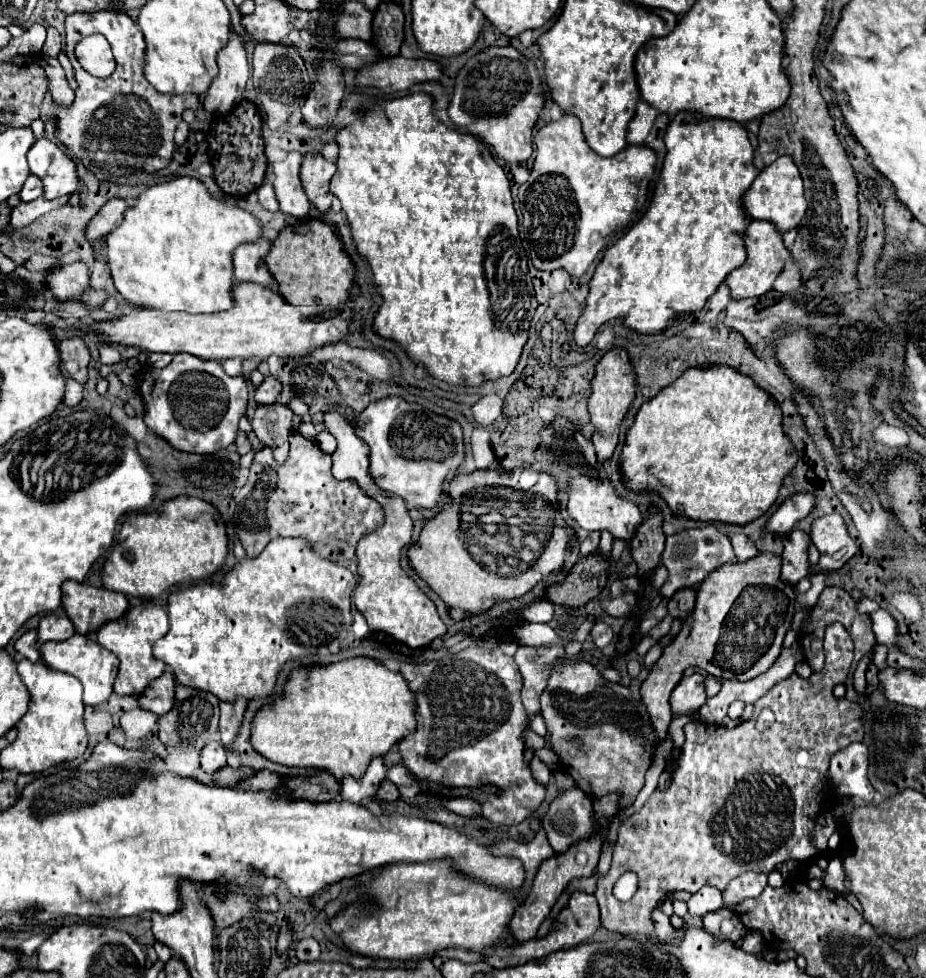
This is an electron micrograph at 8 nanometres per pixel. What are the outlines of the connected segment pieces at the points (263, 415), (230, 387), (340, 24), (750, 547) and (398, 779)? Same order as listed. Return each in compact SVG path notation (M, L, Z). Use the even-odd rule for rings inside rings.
M283 404L257 406L251 424L253 424L253 432L261 440L261 444L265 444L273 450L275 462L283 464L289 454L287 436L291 432L291 424L293 424L293 412L289 410L289 406L283 406Z
M175 354L171 364L163 370L147 370L141 382L141 396L145 402L143 422L159 436L163 436L171 448L193 454L213 454L225 450L235 442L239 432L239 420L247 412L249 388L245 376L229 376L219 362L203 362L191 354Z
M343 2L343 10L335 20L335 40L371 40L373 14L361 2Z
M735 534L731 538L731 544L733 544L733 550L737 554L737 560L749 560L749 558L755 558L759 554L755 544L745 534Z
M393 764L389 770L387 770L387 778L393 782L393 784L411 784L413 776L405 770L403 764Z

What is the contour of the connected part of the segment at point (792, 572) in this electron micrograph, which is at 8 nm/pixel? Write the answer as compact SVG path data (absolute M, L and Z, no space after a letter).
M797 528L783 538L783 546L785 546L783 556L781 556L783 558L783 570L781 570L783 582L787 580L791 586L797 586L797 582L809 574L807 544L809 544L809 536Z

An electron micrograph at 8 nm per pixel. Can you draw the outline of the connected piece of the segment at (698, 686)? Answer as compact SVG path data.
M693 674L689 678L683 678L681 684L671 694L671 712L673 716L681 716L687 712L695 712L705 704L705 686L703 686L703 676Z

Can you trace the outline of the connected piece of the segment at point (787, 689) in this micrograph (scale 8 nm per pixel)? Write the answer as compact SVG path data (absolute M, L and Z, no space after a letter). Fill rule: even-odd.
M843 624L827 626L823 652L825 666L821 672L813 672L811 678L801 678L793 672L789 678L777 682L755 702L753 718L737 728L713 726L695 720L683 728L685 742L675 762L669 788L665 792L653 792L641 810L621 822L611 868L605 876L597 876L595 898L601 910L601 924L607 930L621 934L621 926L625 924L625 934L653 934L651 910L671 892L685 890L695 894L703 886L723 890L731 878L743 872L769 874L777 864L787 860L801 862L819 854L811 842L811 830L821 806L819 798L829 788L829 760L837 750L863 740L861 706L833 696L833 686L845 682L853 660L853 642ZM763 708L771 708L775 712L775 722L765 732L757 732L755 718ZM627 870L633 870L639 876L639 888L633 900L619 902L611 890L617 878Z

